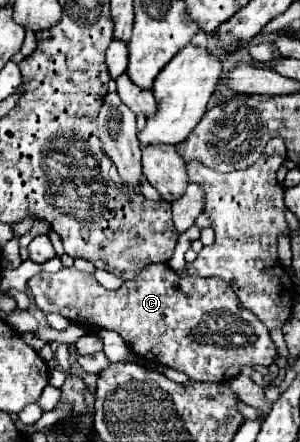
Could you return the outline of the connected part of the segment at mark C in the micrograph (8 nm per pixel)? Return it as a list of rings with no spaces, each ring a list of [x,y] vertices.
[[[167,264],[145,266],[145,270],[141,270],[141,274],[135,280],[123,282],[123,286],[117,290],[103,288],[93,274],[81,272],[75,266],[61,268],[55,274],[39,272],[33,278],[29,278],[29,288],[35,298],[35,304],[43,312],[59,312],[69,322],[79,326],[115,330],[137,356],[185,372],[193,380],[205,380],[205,382],[231,380],[241,372],[243,366],[257,366],[257,364],[269,366],[277,354],[277,348],[269,338],[269,330],[249,310],[245,310],[239,304],[231,288],[223,288],[223,286],[225,282],[213,284],[213,278],[199,278],[199,276],[179,278]]]

